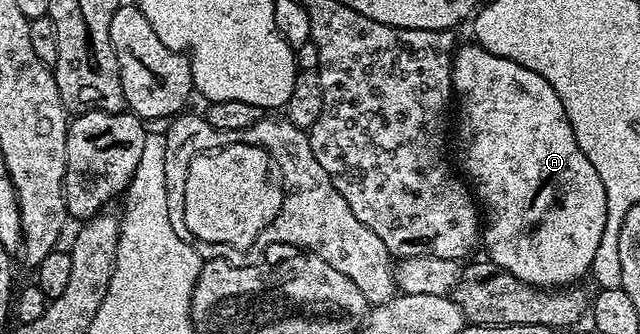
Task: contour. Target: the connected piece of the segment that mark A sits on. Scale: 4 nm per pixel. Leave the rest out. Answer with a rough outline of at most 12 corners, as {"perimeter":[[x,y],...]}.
{"perimeter":[[454,52],[458,155],[489,262],[592,265],[604,185],[540,73]]}

